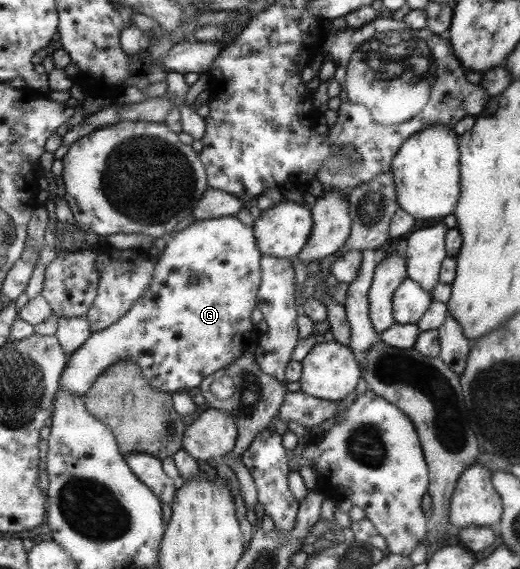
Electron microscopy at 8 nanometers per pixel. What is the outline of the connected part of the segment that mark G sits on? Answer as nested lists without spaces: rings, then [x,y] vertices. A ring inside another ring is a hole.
[[[237,216],[194,221],[175,236],[168,237],[166,248],[158,253],[158,270],[146,295],[135,302],[117,323],[92,333],[84,345],[69,356],[61,387],[71,394],[85,397],[103,370],[119,361],[133,360],[158,391],[175,394],[200,388],[203,379],[223,371],[247,350],[254,351],[264,338],[251,323],[251,313],[258,307],[258,291],[262,283],[262,256],[254,228],[241,222]]]

